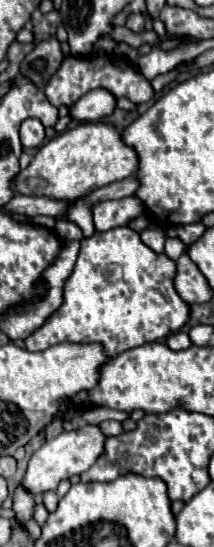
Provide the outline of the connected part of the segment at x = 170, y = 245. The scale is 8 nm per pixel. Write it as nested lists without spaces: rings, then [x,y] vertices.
[[[167,238],[164,246],[165,254],[176,261],[185,252],[186,246],[178,238]]]

